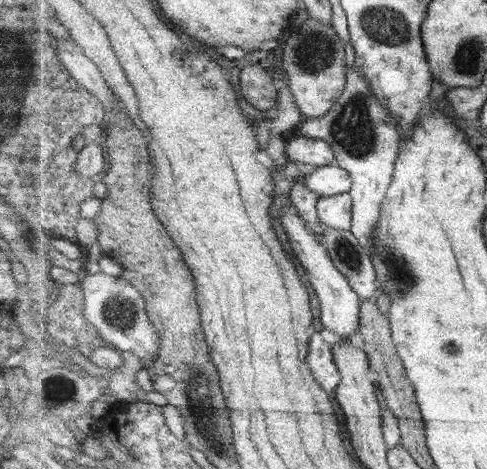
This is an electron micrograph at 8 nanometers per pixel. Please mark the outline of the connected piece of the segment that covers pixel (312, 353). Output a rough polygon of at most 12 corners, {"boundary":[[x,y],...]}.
{"boundary":[[321,334],[310,341],[308,364],[327,392],[340,387],[342,376],[332,345]]}

